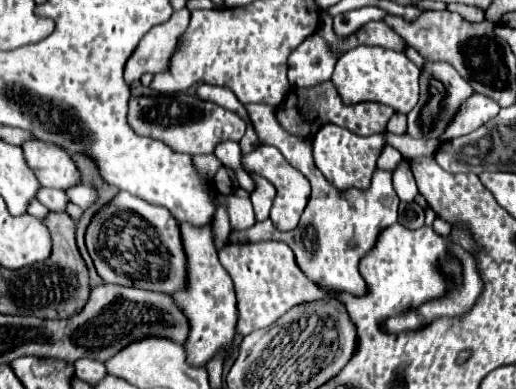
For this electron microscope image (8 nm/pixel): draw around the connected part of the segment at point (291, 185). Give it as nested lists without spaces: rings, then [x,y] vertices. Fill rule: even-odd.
[[[257,146],[253,152],[243,154],[243,170],[247,174],[257,174],[257,176],[267,178],[277,188],[277,196],[275,196],[275,202],[271,208],[271,222],[283,232],[293,230],[299,224],[299,218],[301,218],[301,214],[307,206],[309,194],[311,194],[309,180],[297,168],[293,168],[275,146]]]

